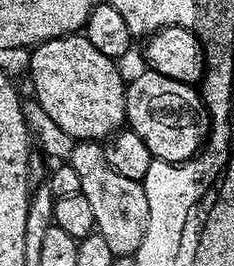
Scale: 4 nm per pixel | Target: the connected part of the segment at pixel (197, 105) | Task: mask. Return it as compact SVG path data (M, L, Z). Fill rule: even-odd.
M148 70L141 78L126 85L125 91L126 123L145 142L154 159L184 164L204 151L211 134L211 116L198 87Z

